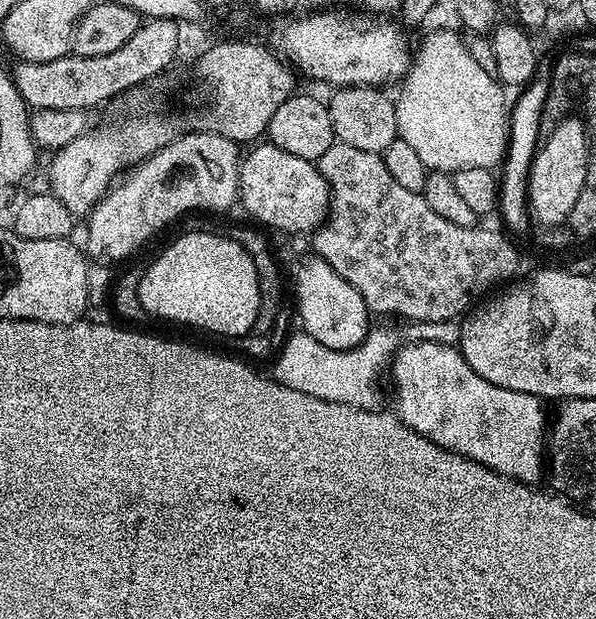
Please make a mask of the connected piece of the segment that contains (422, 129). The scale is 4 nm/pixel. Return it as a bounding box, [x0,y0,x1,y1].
[395,28,509,172]

